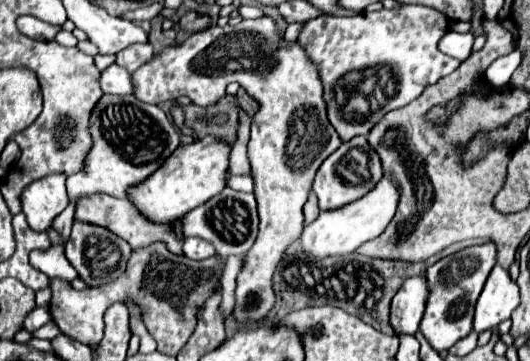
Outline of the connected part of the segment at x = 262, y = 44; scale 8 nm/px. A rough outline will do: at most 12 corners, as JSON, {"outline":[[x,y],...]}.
{"outline":[[267,16],[211,26],[131,74],[141,102],[259,102],[259,236],[233,318],[263,320],[303,204],[341,146],[305,50]]}

